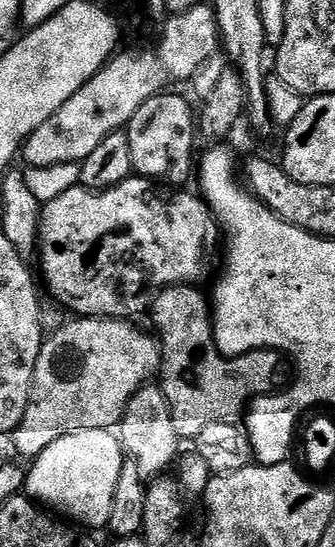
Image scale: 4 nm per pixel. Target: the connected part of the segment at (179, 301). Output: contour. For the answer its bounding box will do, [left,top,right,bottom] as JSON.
[152,284,292,440]

